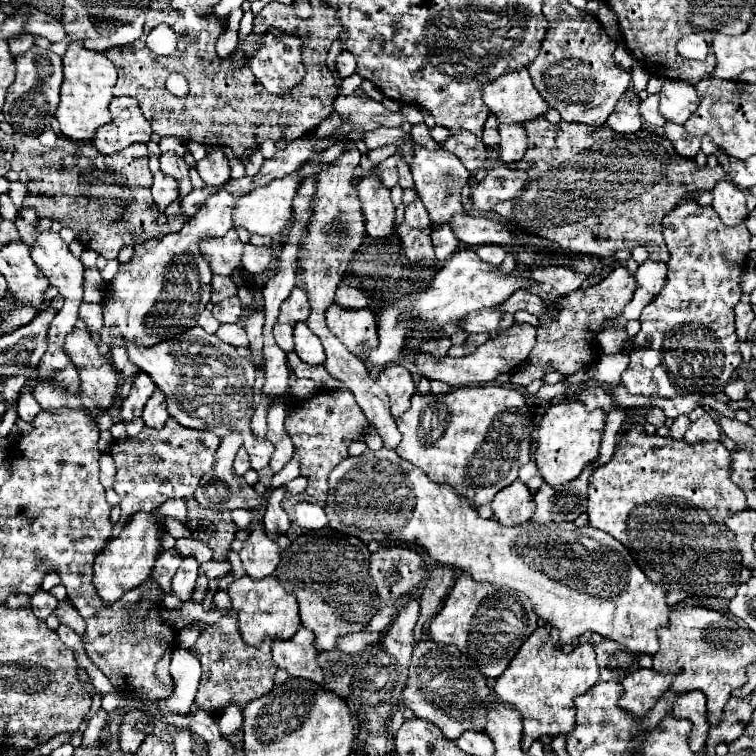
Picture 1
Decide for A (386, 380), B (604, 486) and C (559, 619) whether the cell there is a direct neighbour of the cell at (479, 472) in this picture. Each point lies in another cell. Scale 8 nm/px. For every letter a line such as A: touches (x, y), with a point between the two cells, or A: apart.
A: touches (409, 406)
B: apart
C: touches (435, 480)

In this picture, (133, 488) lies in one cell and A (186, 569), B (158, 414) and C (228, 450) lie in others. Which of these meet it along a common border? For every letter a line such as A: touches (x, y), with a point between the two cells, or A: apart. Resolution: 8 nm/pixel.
A: apart
B: touches (158, 428)
C: touches (210, 469)

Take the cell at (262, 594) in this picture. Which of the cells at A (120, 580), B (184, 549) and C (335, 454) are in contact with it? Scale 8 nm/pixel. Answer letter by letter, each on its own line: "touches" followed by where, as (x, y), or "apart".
A: apart
B: apart
C: apart

